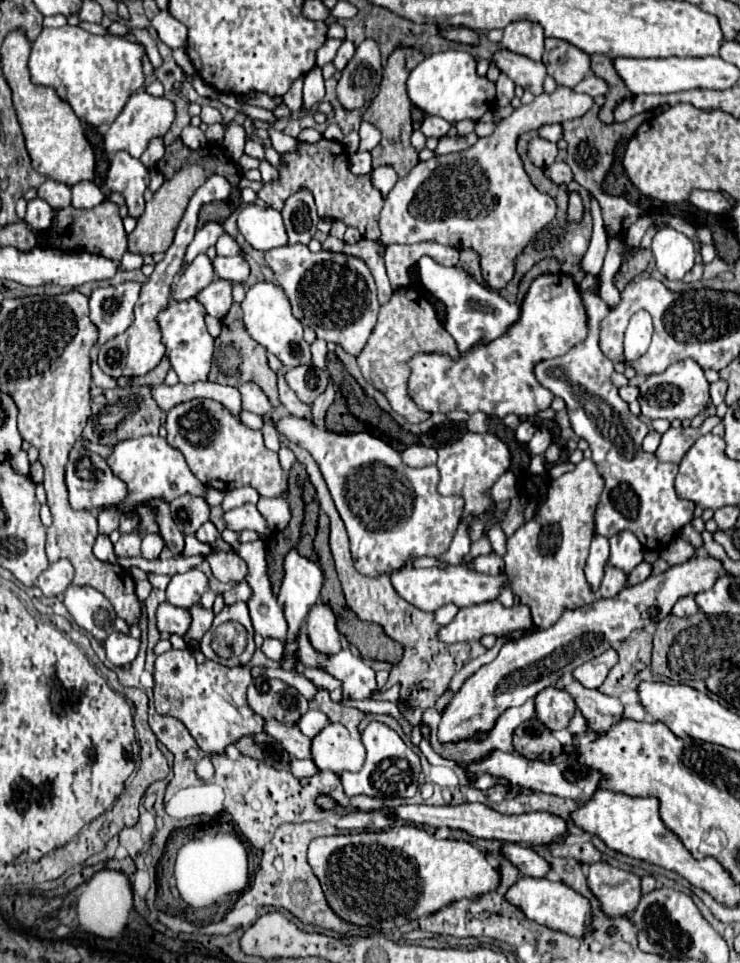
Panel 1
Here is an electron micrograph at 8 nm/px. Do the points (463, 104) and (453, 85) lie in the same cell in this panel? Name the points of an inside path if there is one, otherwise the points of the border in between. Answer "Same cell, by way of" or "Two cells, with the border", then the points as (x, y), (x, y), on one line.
Same cell, by way of (453, 95)

